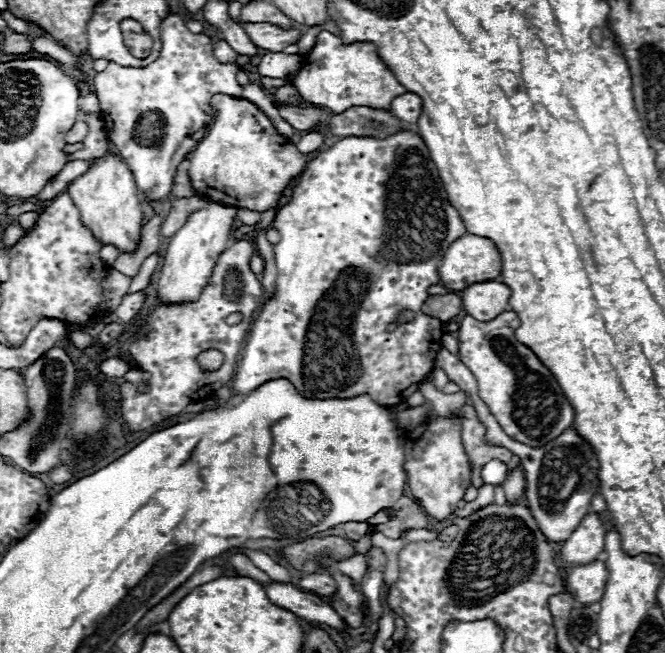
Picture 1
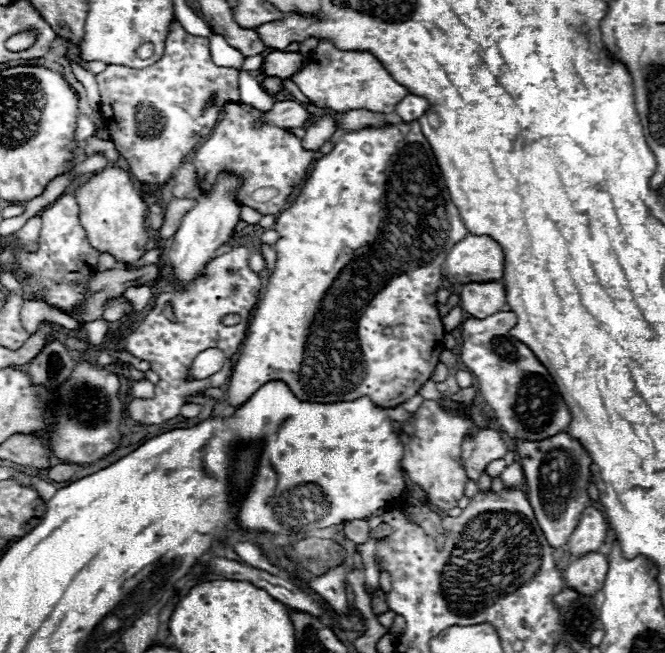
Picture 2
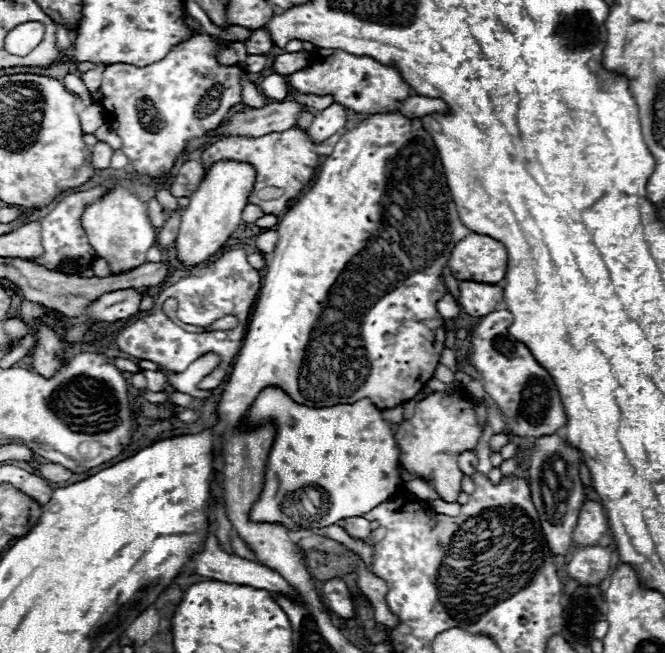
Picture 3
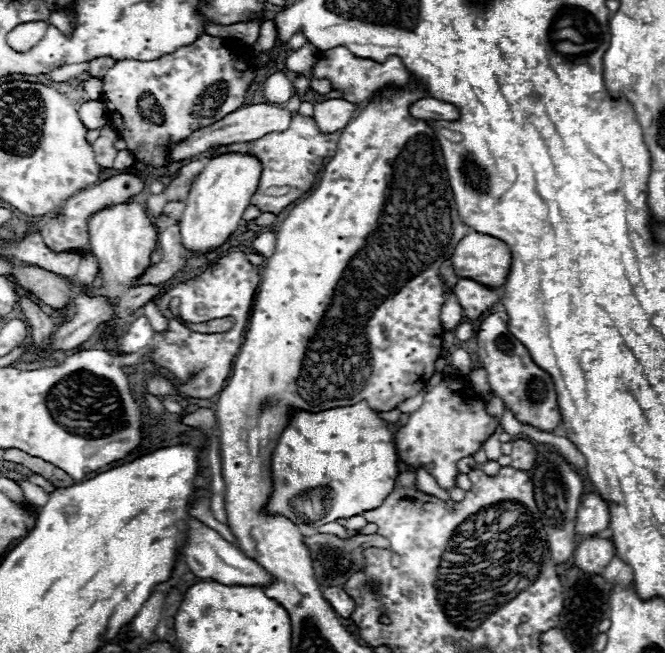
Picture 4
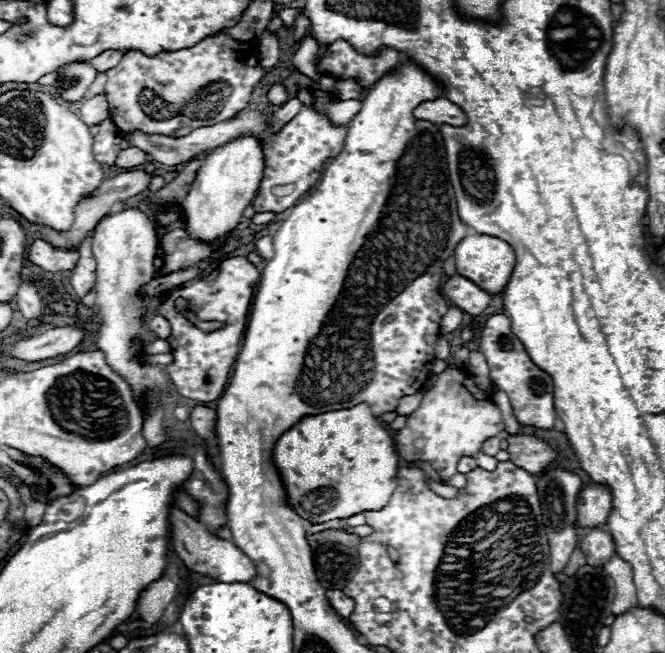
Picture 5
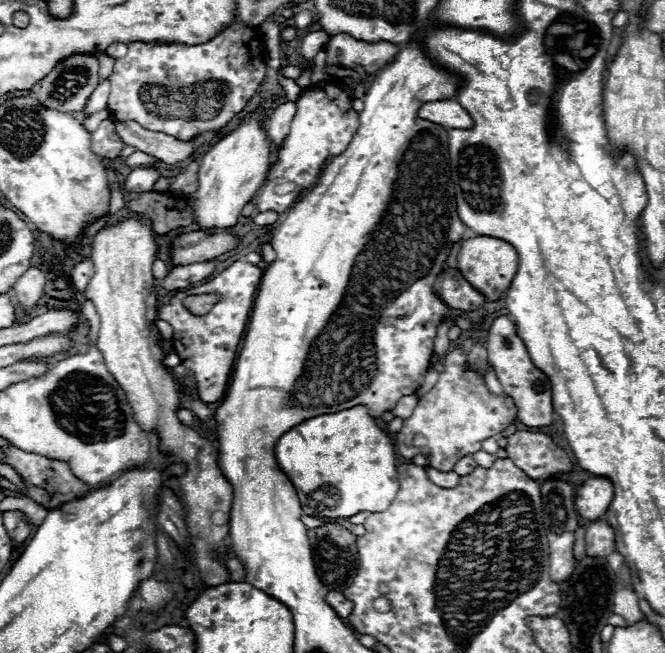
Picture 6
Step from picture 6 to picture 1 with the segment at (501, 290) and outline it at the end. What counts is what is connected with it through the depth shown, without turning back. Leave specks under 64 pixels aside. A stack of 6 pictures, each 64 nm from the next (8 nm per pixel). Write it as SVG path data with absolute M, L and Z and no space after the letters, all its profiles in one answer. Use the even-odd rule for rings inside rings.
M466 234L448 246L438 272L444 288L464 290L470 282L496 280L502 272L502 258L492 240Z

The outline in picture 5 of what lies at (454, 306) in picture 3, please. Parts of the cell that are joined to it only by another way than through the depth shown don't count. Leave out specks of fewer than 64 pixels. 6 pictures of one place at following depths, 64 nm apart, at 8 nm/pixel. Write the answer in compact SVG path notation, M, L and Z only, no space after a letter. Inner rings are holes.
M452 306L452 308L446 312L446 316L442 318L440 326L442 326L442 332L450 332L450 330L460 328L462 322L464 322L464 314L462 314L462 310L456 308L456 306Z

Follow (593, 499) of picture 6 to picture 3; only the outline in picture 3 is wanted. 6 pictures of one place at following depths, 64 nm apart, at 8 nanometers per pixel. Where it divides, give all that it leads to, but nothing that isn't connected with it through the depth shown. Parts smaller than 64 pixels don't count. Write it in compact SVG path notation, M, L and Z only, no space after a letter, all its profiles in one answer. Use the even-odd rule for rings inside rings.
M586 500L580 508L578 524L572 534L574 546L596 544L606 530L608 530L608 518L606 518L604 506L596 500Z

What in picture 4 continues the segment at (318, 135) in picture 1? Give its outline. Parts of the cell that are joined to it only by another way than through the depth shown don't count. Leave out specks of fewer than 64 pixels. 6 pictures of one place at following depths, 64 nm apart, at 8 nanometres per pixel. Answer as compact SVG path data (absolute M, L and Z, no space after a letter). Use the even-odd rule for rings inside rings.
M330 98L324 102L314 102L314 120L322 128L322 132L344 130L356 112L358 112L358 106L348 100Z

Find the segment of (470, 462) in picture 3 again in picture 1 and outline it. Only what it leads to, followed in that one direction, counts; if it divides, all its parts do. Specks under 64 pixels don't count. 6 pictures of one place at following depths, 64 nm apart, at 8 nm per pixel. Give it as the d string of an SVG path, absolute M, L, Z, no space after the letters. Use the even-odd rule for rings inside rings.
M466 404L458 410L458 418L462 420L462 446L468 456L470 470L472 470L470 480L476 488L480 488L482 486L482 476L480 476L482 466L492 458L508 462L512 458L512 452L506 450L504 446L492 446L484 440L486 428L478 420L476 410L470 404Z

